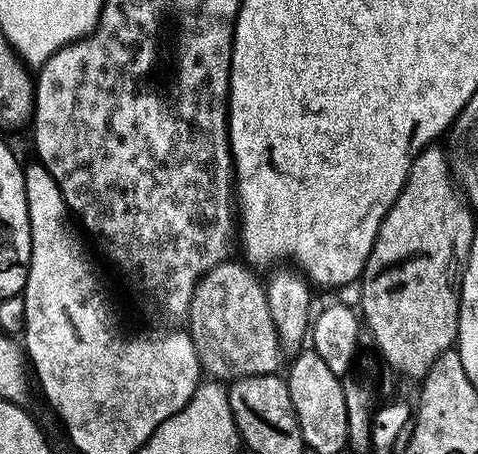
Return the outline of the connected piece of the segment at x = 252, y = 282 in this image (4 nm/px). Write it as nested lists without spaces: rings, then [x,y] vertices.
[[[234,261],[220,263],[201,278],[194,289],[188,315],[188,333],[198,353],[203,375],[222,384],[248,376],[278,374],[278,365],[284,359],[263,281],[258,280],[254,275],[257,273],[249,265]]]

